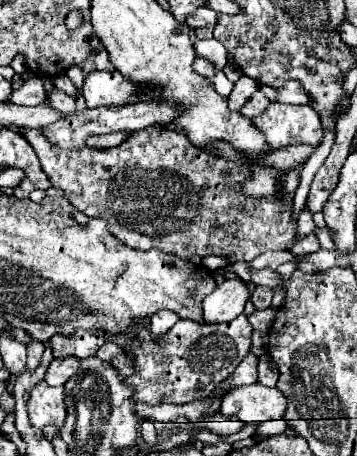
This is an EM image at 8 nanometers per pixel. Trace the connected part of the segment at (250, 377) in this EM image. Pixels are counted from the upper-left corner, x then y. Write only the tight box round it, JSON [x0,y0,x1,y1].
[227,352,259,388]

